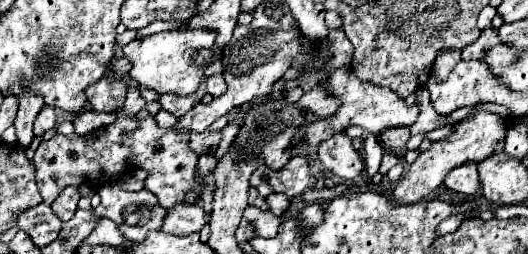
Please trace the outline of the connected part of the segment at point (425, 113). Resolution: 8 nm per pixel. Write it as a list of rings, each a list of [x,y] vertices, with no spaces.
[[[420,87],[416,92],[416,99],[419,102],[420,114],[418,121],[410,127],[412,133],[428,133],[436,127],[440,127],[440,123],[444,121],[444,117],[440,117],[431,106],[430,93],[428,87]]]

